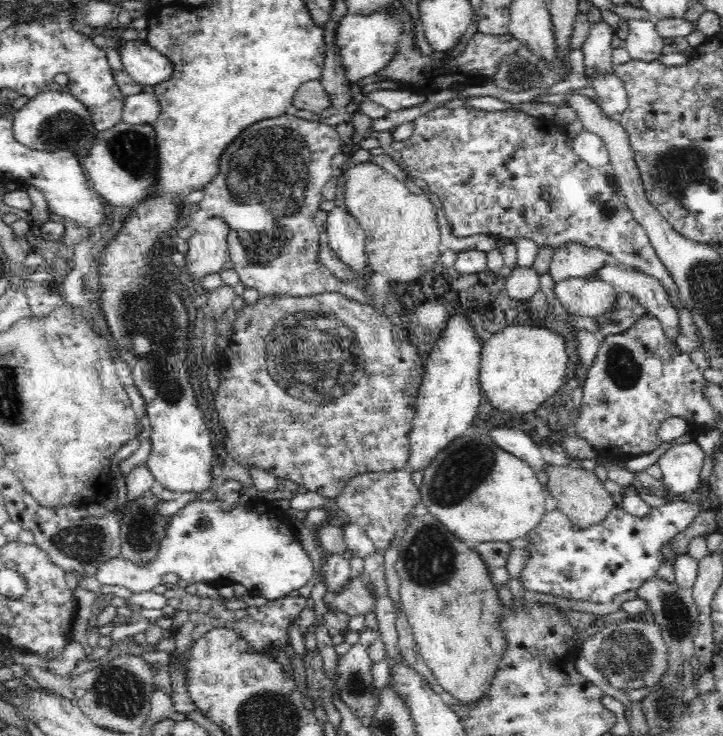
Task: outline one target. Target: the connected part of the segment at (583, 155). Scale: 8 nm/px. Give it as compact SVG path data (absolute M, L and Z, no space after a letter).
M583 129L576 137L573 138L571 145L574 153L588 165L596 168L606 169L609 164L609 151L603 140L586 129Z

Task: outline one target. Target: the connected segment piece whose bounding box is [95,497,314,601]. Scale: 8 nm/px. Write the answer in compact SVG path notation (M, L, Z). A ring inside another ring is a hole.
M265 499L236 502L228 512L222 512L220 500L188 502L182 510L169 517L165 526L165 537L160 541L157 555L147 566L138 566L126 558L114 557L98 568L96 579L102 585L126 587L130 592L150 592L158 585L164 585L164 574L172 573L186 581L188 585L206 583L215 588L241 584L249 594L263 596L265 600L285 597L292 590L304 587L314 575L312 560L298 538L290 532L290 525L278 520L275 507Z

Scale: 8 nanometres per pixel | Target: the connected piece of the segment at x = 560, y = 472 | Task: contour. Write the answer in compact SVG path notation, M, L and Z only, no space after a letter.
M574 463L566 466L548 464L544 468L542 477L549 494L558 502L558 510L570 519L572 526L576 529L585 530L585 528L597 526L617 507L610 492L604 488L592 470L585 470Z

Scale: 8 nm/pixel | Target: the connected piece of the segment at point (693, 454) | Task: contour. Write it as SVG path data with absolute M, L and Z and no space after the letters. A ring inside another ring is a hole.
M694 440L668 448L657 462L662 469L664 487L676 495L694 492L700 483L705 456Z

